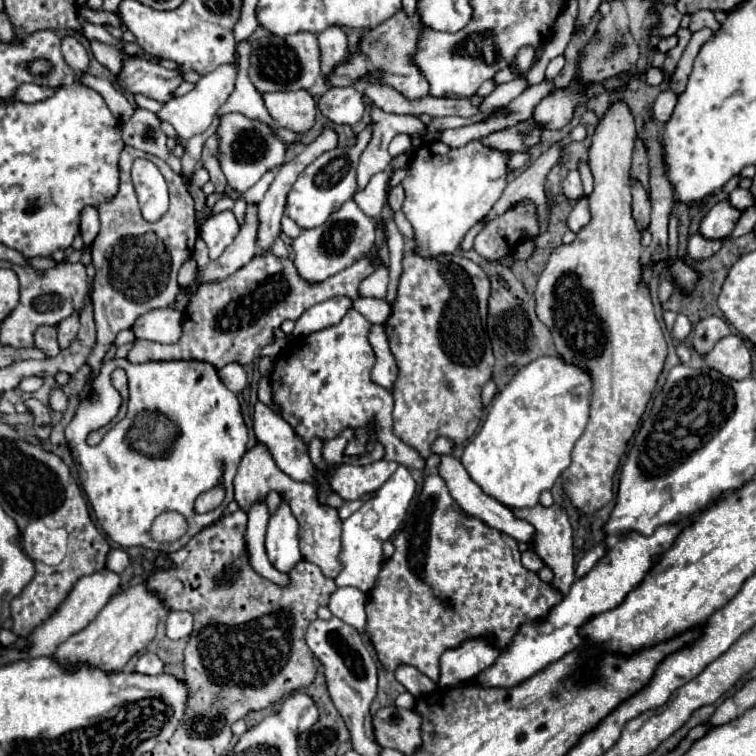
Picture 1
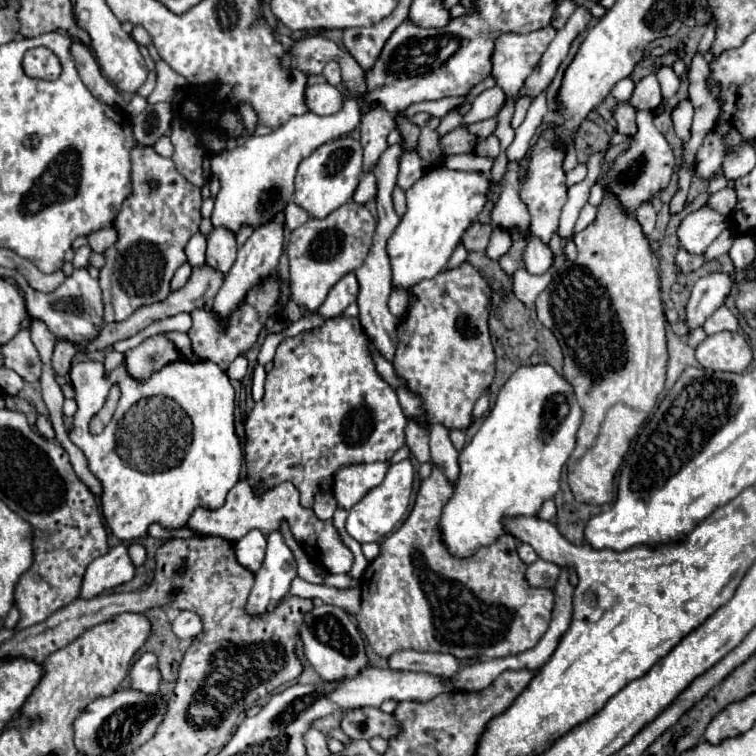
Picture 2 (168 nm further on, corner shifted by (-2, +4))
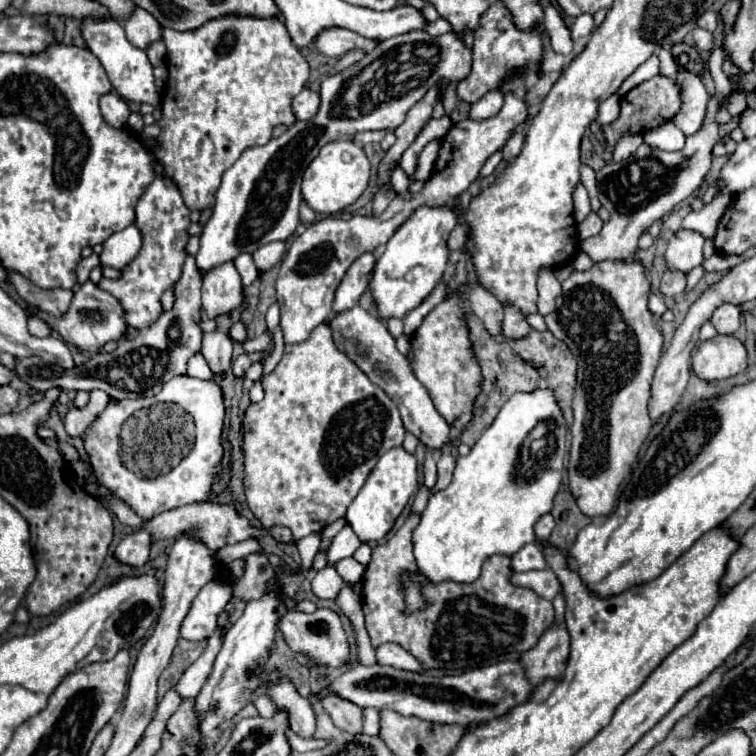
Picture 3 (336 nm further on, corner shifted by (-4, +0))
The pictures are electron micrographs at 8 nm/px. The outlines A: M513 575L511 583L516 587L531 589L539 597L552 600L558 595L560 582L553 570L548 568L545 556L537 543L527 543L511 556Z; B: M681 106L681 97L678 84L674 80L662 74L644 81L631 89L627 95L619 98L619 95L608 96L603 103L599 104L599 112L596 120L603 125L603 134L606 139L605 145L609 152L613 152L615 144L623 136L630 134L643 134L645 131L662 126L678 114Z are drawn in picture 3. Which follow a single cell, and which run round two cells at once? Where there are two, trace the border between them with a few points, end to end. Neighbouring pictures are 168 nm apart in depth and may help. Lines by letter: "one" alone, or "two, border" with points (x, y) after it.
A: two, border (547, 568), (530, 570), (514, 572)
B: two, border (620, 98), (618, 117), (613, 122), (603, 126)

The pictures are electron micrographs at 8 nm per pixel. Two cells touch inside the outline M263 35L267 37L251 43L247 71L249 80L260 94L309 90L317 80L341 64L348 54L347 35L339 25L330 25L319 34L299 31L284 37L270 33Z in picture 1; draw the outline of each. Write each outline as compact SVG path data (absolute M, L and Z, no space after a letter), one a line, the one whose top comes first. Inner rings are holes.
M330 25L317 34L320 48L320 69L322 76L332 71L347 57L348 40L345 31L339 25Z
M299 31L284 37L270 33L251 43L248 78L260 94L309 90L317 80L323 79L320 69L320 48L317 34Z

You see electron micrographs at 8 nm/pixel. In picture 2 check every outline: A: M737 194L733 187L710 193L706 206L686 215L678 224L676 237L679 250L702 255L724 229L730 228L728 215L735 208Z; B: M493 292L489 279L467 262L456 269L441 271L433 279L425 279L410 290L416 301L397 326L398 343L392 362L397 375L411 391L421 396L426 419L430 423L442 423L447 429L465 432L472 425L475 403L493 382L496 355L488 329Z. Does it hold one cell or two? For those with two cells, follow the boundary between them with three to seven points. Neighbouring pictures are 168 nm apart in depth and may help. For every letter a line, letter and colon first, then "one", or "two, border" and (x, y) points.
A: two, border (706, 206), (717, 210), (727, 216)
B: one

